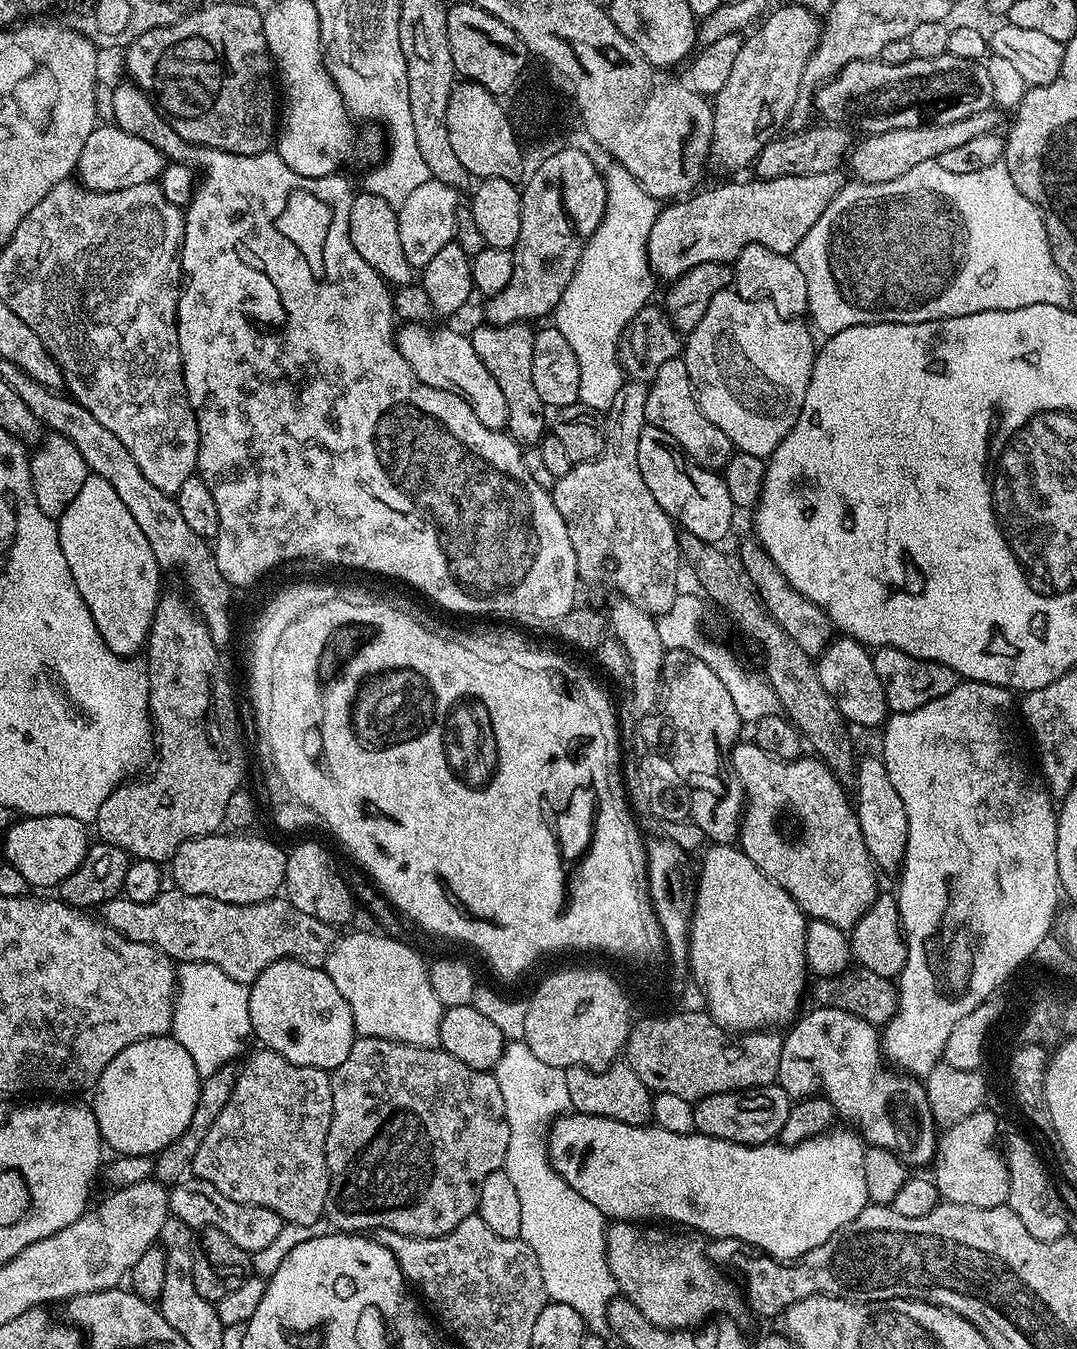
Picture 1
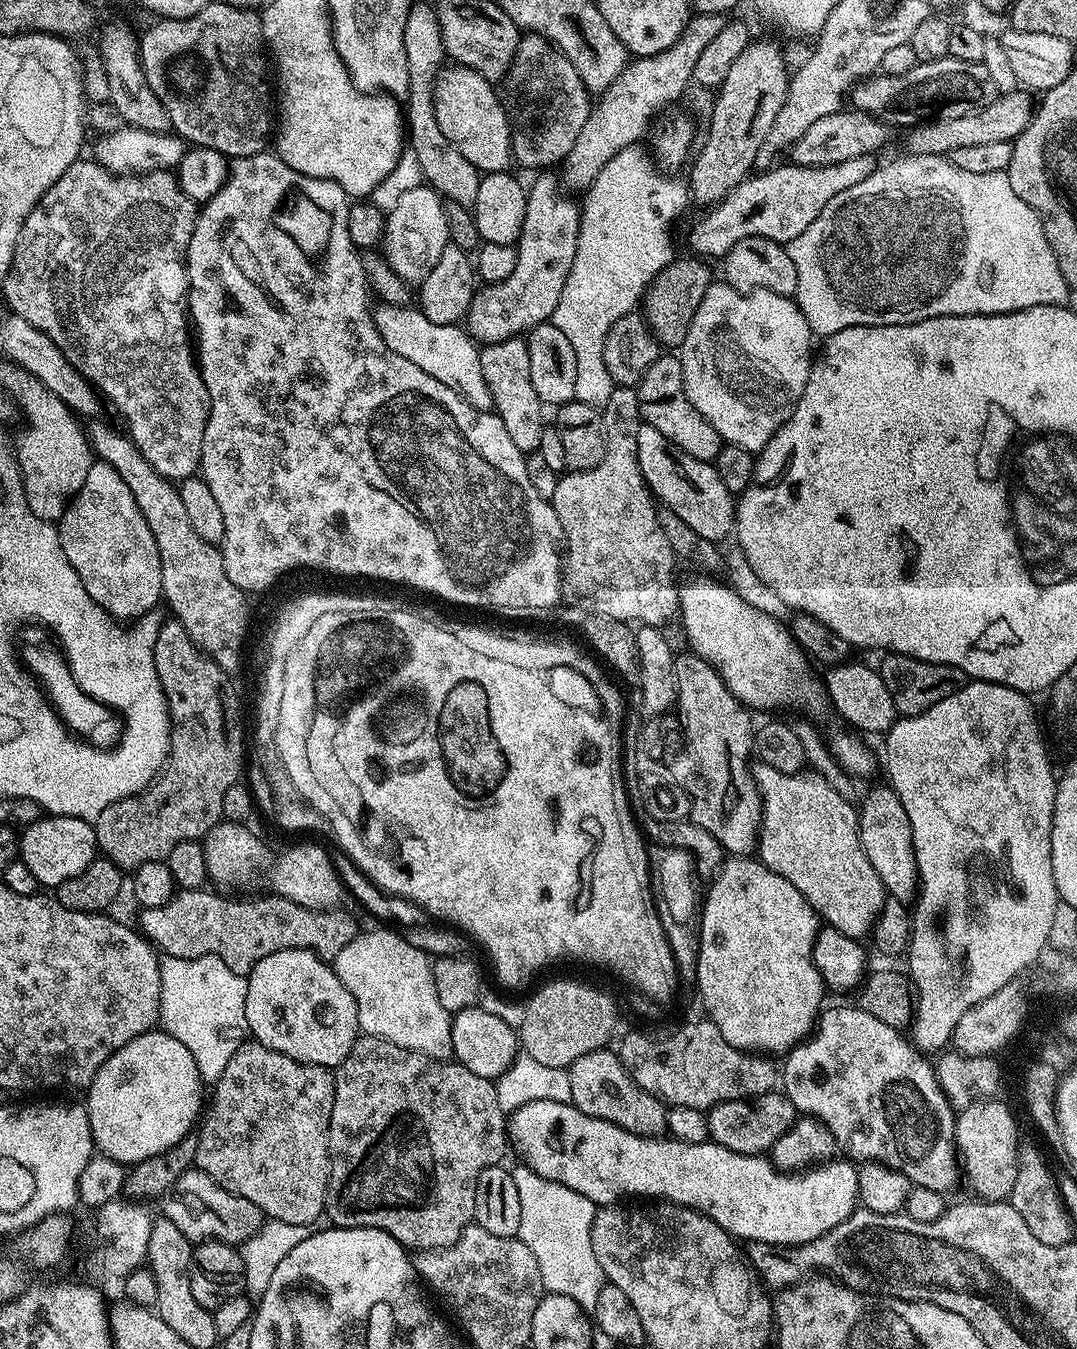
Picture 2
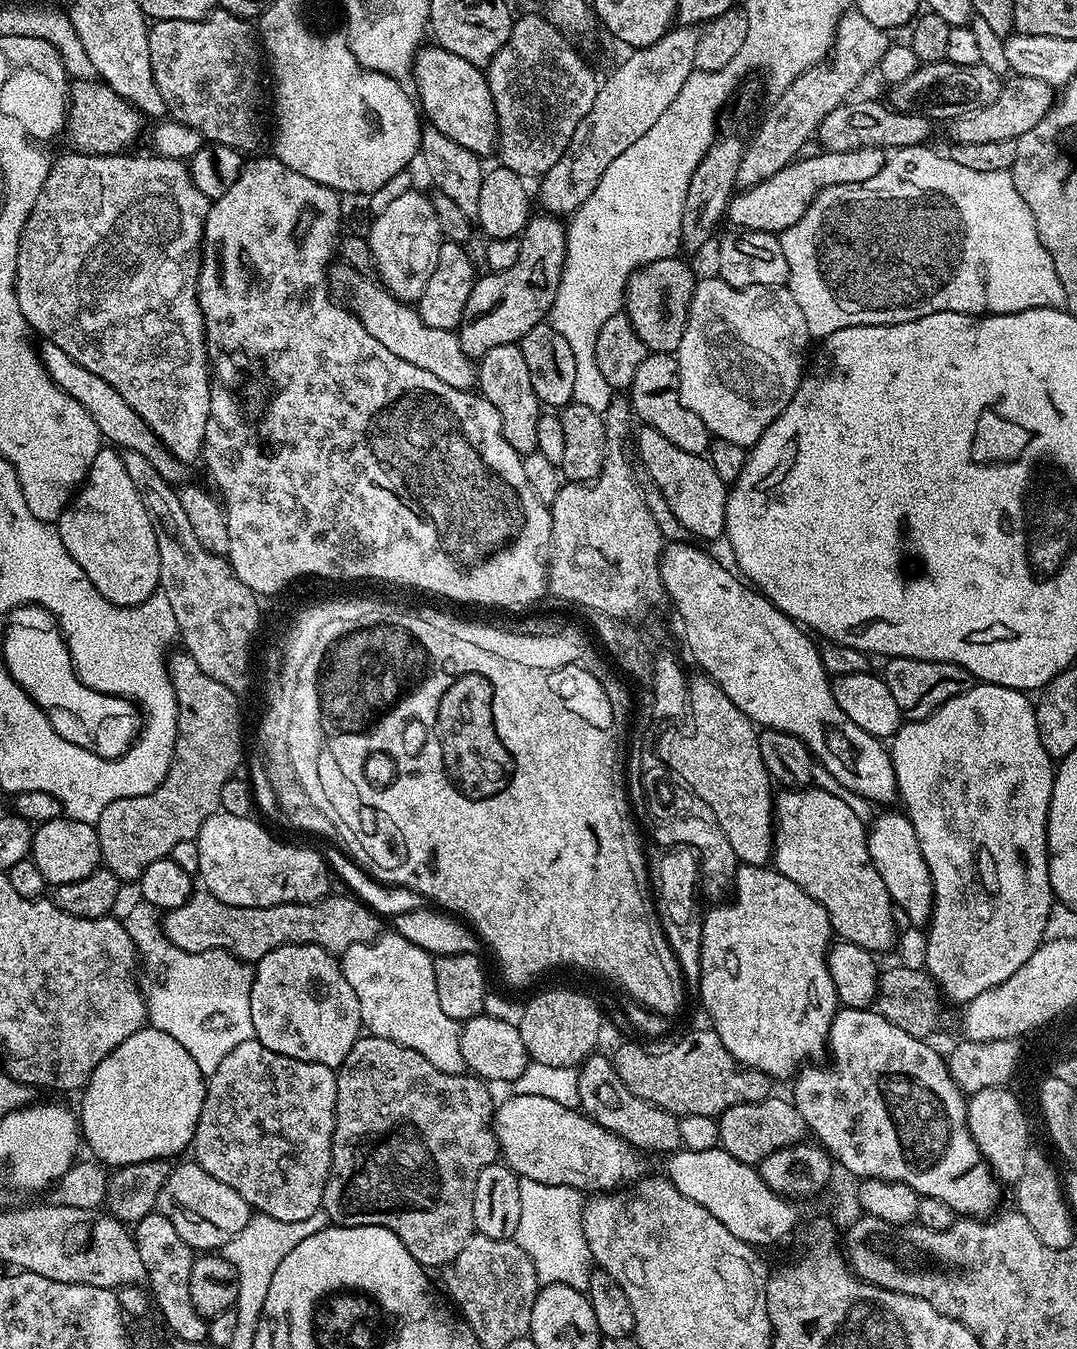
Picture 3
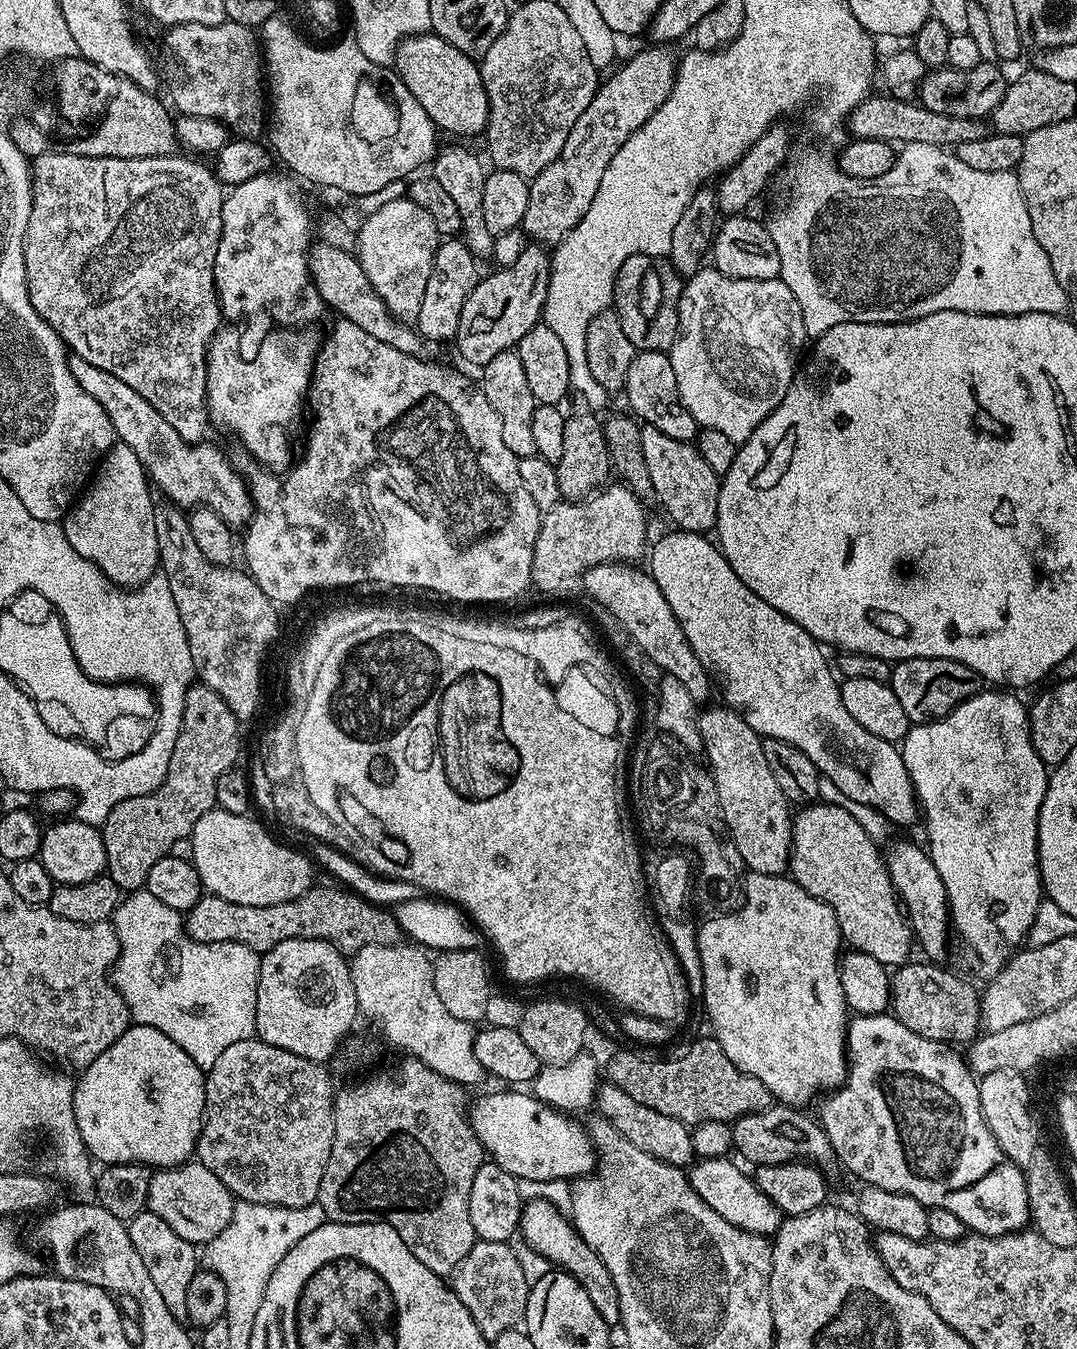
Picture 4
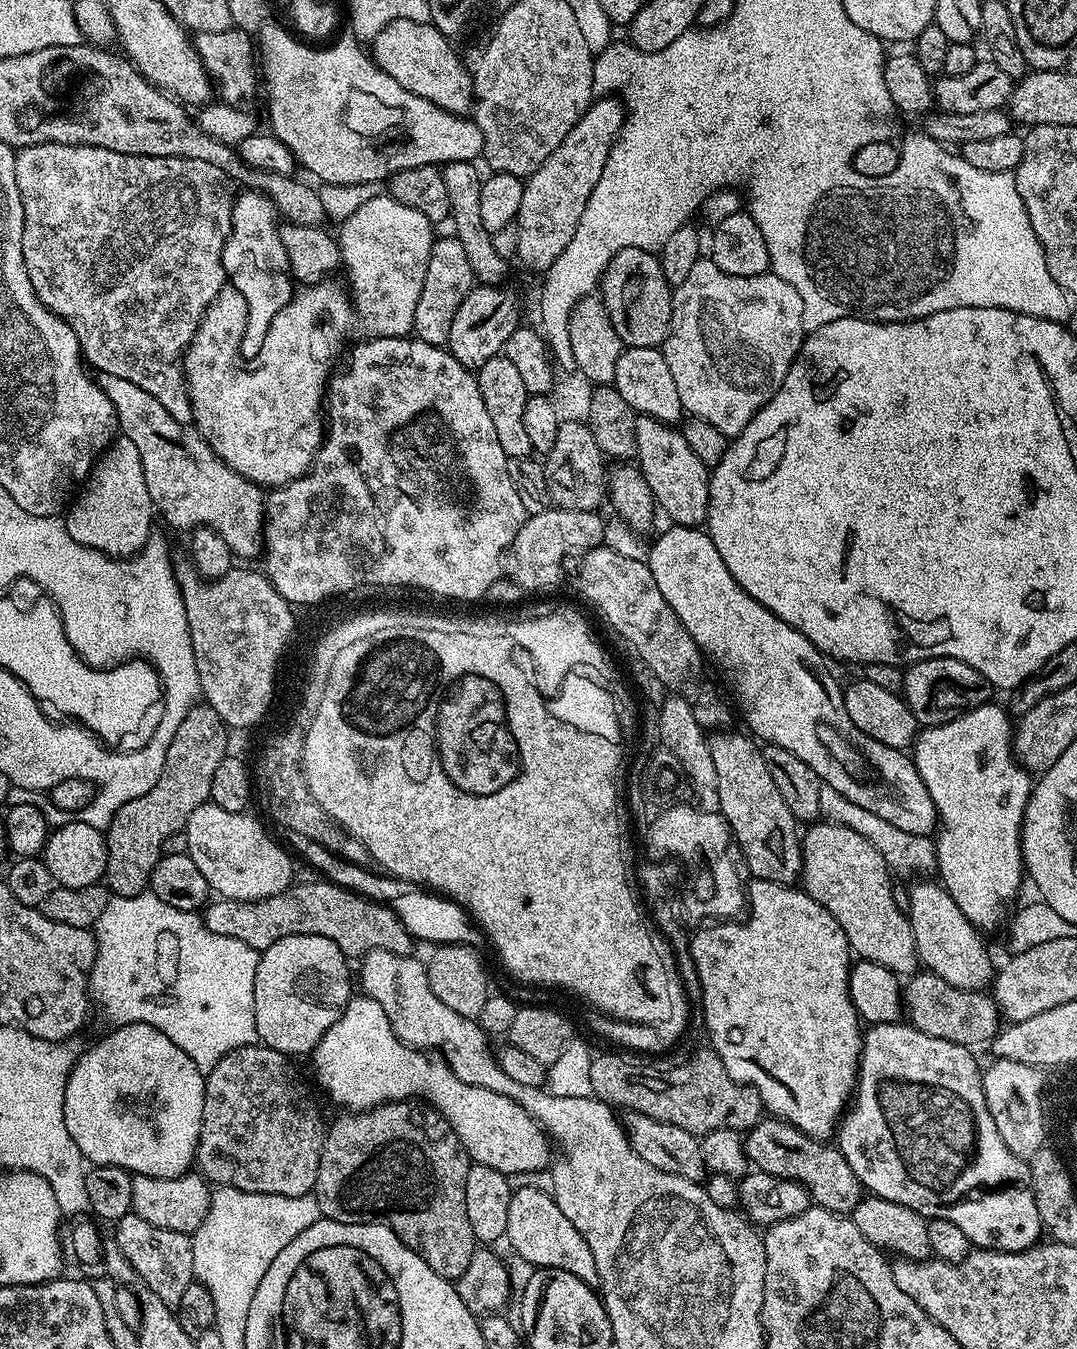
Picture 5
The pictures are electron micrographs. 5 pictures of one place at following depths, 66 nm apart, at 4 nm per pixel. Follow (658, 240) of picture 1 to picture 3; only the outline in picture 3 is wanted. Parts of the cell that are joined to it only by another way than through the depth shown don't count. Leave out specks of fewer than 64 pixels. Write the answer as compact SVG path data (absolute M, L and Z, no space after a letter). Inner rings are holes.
M862 146L858 150L838 150L837 152L817 151L817 156L805 155L788 164L774 178L766 178L758 186L737 191L728 202L726 220L733 229L749 228L759 232L779 234L794 226L806 214L812 199L826 186L870 182L878 170L882 170L886 159L883 148Z

